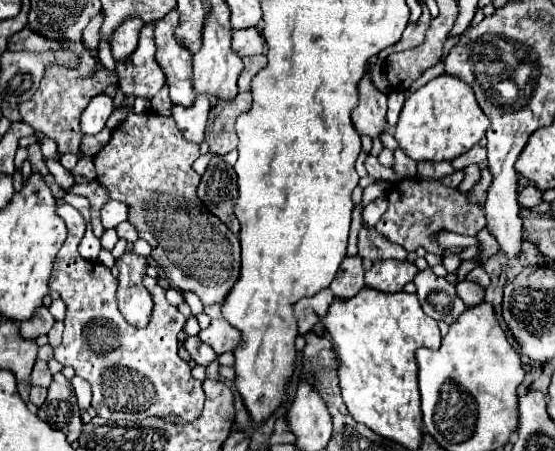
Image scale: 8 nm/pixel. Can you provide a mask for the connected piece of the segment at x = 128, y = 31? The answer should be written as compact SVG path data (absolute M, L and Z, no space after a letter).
M129 19L125 27L117 27L117 35L113 35L113 43L111 43L111 53L117 63L131 63L131 55L137 49L137 41L143 25L145 23L141 23L141 19Z

